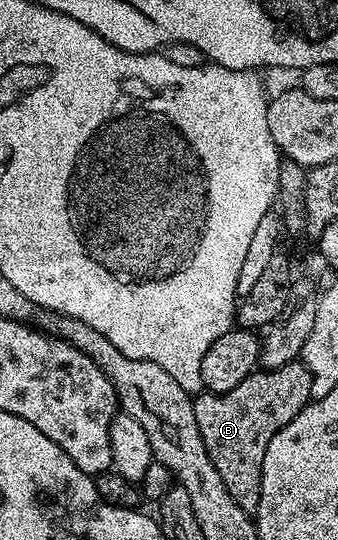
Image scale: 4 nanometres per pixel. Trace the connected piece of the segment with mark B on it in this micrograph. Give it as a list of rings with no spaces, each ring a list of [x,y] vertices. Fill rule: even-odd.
[[[300,359],[287,362],[278,368],[255,370],[235,390],[226,392],[202,391],[193,401],[195,410],[195,422],[199,422],[199,434],[203,438],[203,446],[207,446],[207,454],[211,462],[215,462],[215,470],[219,470],[219,478],[223,478],[223,486],[227,486],[231,498],[243,506],[247,513],[256,513],[259,506],[259,494],[261,493],[261,475],[263,474],[263,454],[267,454],[267,442],[291,418],[295,418],[313,400],[311,394],[311,370],[302,364]]]

